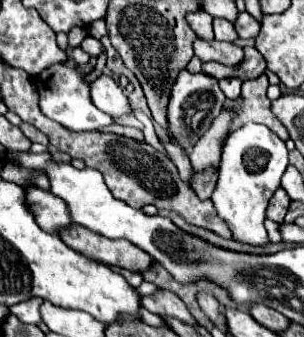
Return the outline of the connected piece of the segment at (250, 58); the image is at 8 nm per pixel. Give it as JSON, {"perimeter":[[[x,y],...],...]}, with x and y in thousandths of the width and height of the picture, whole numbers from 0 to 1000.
{"perimeter":[[[806,136],[806,172],[780,196],[734,196],[720,184],[681,184],[668,190],[668,214],[727,231],[793,231],[793,237],[832,237],[872,214],[872,178],[859,172],[852,148],[832,136]]]}

